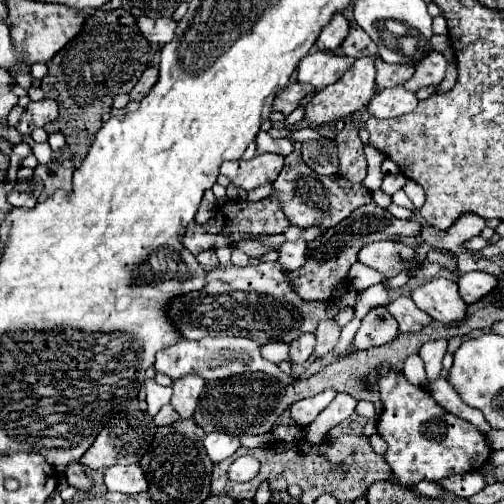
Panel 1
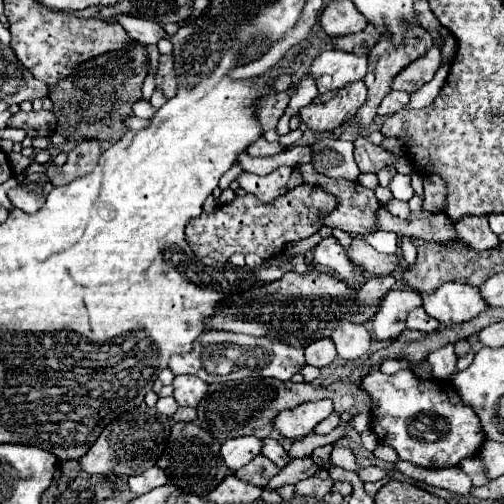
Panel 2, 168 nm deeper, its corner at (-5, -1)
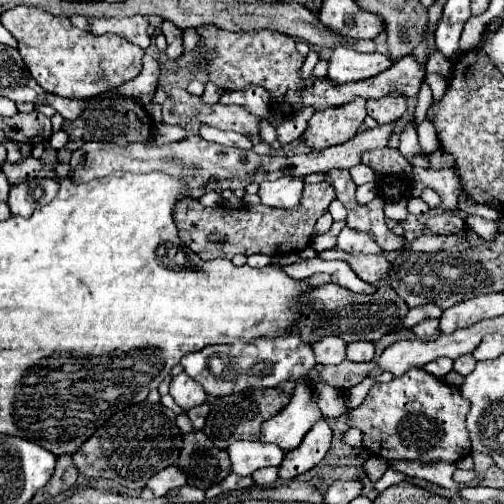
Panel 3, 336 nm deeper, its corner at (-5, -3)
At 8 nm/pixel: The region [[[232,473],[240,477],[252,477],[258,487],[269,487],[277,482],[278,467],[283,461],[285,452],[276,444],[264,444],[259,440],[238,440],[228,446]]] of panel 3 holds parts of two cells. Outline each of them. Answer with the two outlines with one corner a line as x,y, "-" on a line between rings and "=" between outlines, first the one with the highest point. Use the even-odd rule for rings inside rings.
238,440
228,446
232,473
240,477
252,477
253,472
267,467
279,467
285,452
276,444
264,444
259,440
=
267,467
259,469
252,474
252,478
255,481
255,485
258,487
269,487
277,482
278,467

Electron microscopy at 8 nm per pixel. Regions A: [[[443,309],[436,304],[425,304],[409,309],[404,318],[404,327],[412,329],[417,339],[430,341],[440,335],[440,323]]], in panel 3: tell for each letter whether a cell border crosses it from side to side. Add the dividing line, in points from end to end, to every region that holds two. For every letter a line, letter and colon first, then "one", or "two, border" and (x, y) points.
A: two, border (438, 319), (423, 319), (411, 328)

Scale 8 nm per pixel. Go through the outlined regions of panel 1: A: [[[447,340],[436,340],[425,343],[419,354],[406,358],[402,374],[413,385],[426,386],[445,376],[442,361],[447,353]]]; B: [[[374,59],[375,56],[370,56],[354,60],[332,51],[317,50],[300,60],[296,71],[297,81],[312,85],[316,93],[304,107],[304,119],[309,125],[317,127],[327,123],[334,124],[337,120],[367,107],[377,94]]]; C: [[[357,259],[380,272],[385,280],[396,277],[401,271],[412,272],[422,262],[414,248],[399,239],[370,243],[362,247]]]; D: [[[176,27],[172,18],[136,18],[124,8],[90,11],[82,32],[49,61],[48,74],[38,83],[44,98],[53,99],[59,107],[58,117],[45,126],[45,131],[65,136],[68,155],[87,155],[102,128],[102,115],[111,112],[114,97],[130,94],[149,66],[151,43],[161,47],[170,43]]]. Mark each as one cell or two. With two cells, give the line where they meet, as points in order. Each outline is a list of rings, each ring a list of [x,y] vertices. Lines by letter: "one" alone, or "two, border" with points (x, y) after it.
A: two, border (419, 354), (424, 365), (426, 378), (429, 381)
B: two, border (355, 60), (335, 82), (315, 92)
C: one
D: two, border (137, 18), (135, 21), (136, 26), (150, 44)

